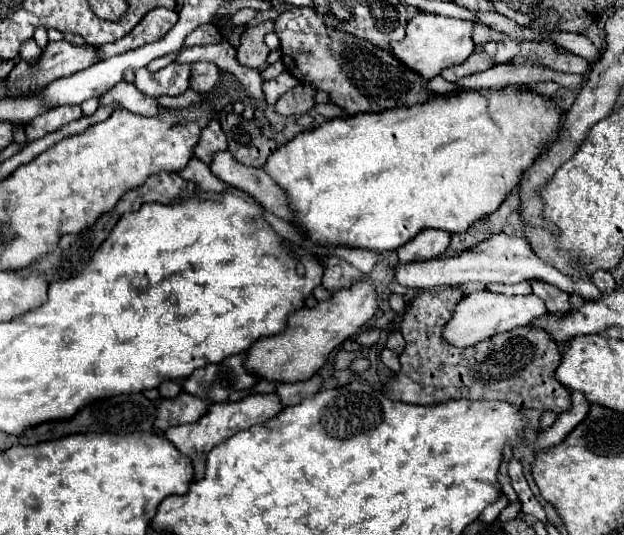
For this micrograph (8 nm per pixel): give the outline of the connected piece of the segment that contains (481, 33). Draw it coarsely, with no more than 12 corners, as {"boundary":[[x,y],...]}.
{"boundary":[[478,23],[474,27],[476,45],[488,41],[502,41],[504,33],[492,27]]}

